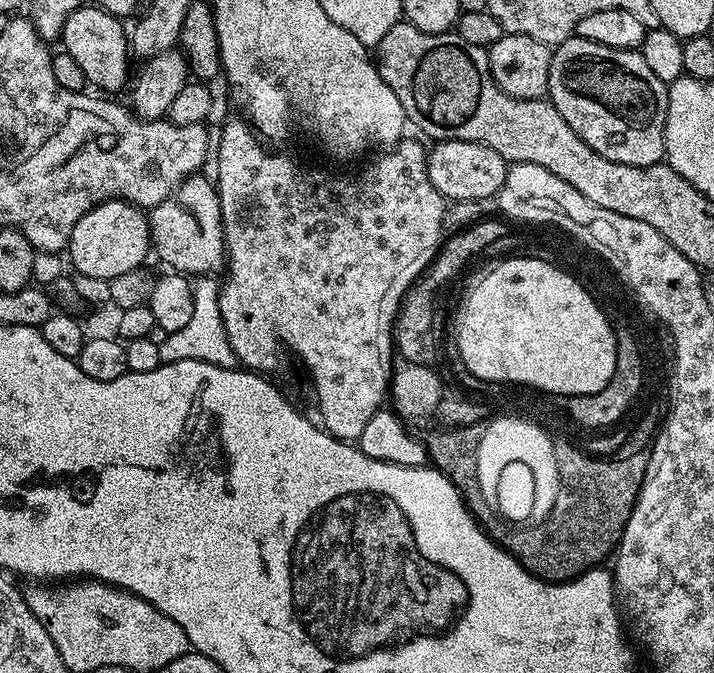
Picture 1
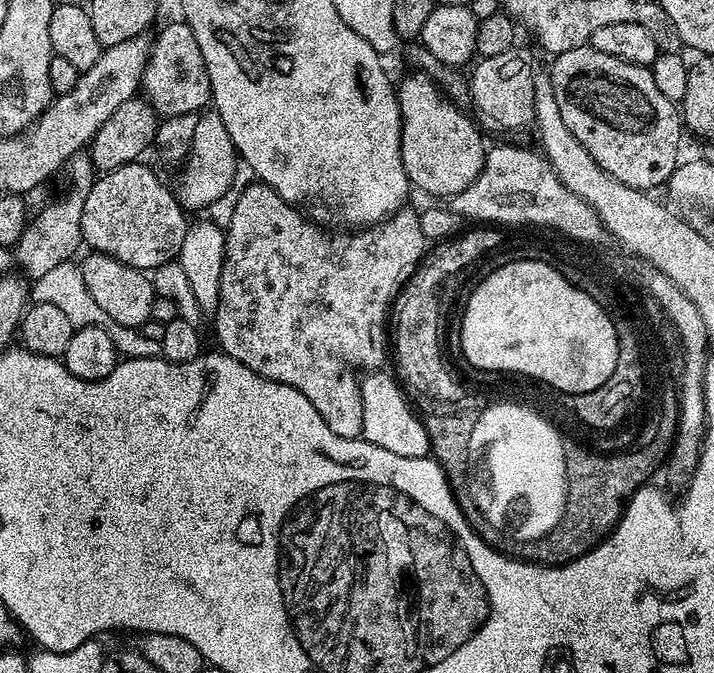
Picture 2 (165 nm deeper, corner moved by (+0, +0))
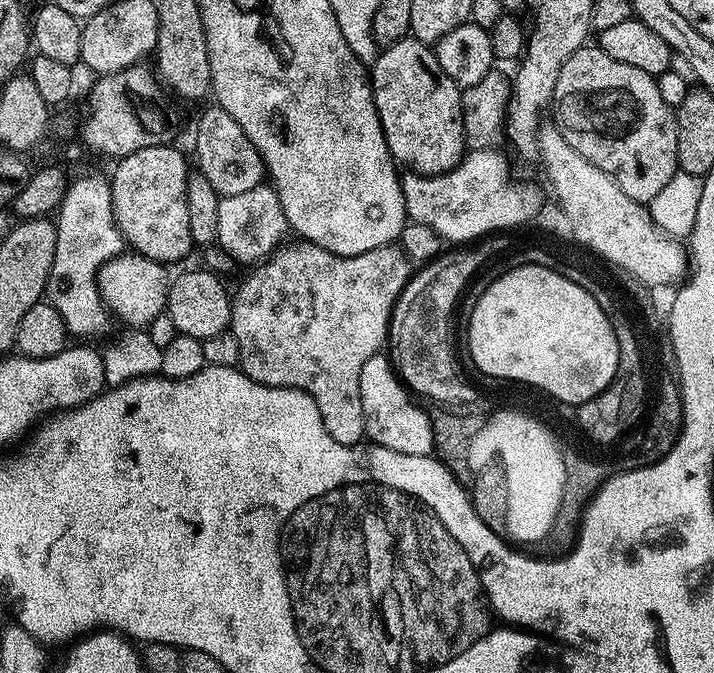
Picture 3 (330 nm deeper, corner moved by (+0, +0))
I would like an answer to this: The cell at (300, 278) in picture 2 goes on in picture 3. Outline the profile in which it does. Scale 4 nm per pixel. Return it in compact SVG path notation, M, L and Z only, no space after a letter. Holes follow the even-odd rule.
M296 242L300 244L288 244L276 248L244 281L240 284L240 289L231 297L232 321L230 325L230 335L237 342L240 351L239 367L244 375L252 380L257 380L259 384L269 384L271 388L296 388L300 392L305 392L308 397L318 406L318 410L324 419L326 430L330 438L339 444L359 445L365 439L366 429L364 426L364 407L360 397L360 371L365 362L370 357L377 355L380 348L385 347L390 336L390 325L392 323L392 308L399 298L400 292L410 279L410 261L399 247L385 246L375 248L366 254L357 256L335 256L333 252L328 252L322 246L309 244L307 242Z

